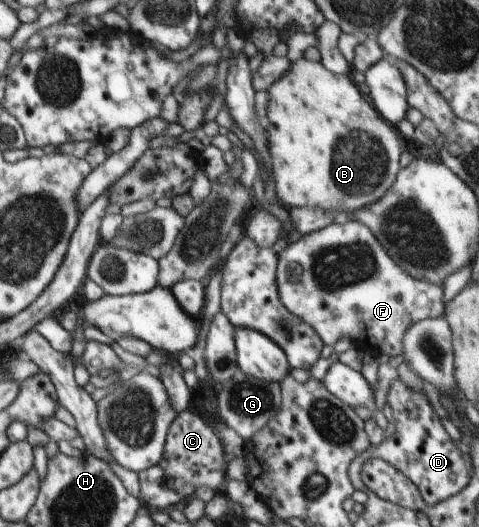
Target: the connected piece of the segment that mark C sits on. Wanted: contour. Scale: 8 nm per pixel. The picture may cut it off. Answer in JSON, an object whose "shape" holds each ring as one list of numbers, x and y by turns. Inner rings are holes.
{"shape":[[191,409,179,412,168,429,165,449,159,463,138,473,140,499,149,507,161,510,191,497,201,486,216,491,223,489,228,463,222,441,211,425]]}

